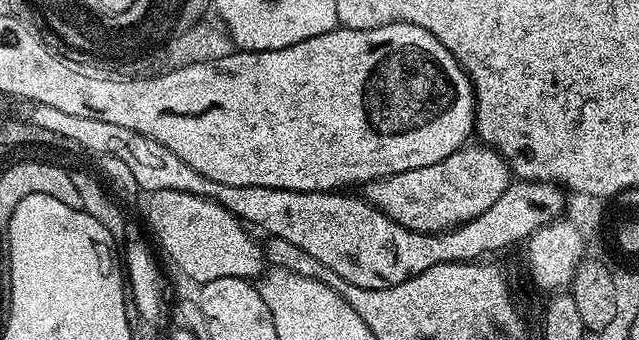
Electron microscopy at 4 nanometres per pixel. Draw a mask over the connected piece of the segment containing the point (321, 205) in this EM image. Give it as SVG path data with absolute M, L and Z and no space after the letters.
M41 102L29 105L27 109L29 123L74 141L89 155L104 155L119 165L121 162L144 192L170 190L212 198L249 227L257 226L265 230L265 235L290 240L290 244L310 252L318 264L326 264L330 272L338 272L342 280L350 280L350 284L358 284L358 288L390 288L426 272L426 268L434 268L434 264L483 259L487 250L504 250L519 238L527 240L538 228L557 221L564 210L566 194L556 183L512 180L506 192L502 192L482 216L474 216L474 220L450 230L423 234L390 220L390 216L370 205L363 196L351 198L348 192L298 192L286 188L222 184L202 176L202 172L194 172L194 168L190 168L182 156L174 156L166 144L158 144L158 140L150 136L122 128L122 124L106 124L106 120L94 116L70 116L70 112L50 108L50 104Z

